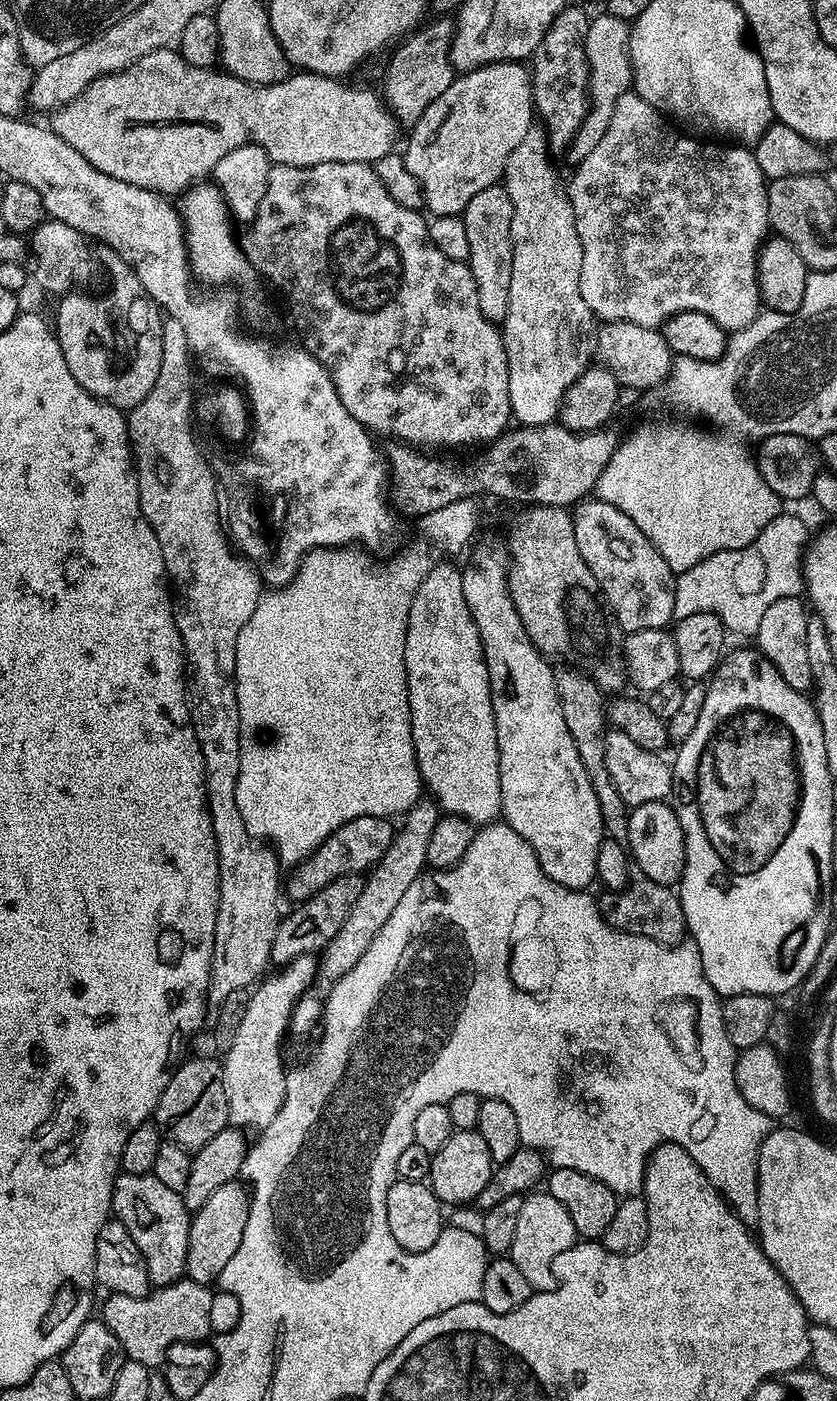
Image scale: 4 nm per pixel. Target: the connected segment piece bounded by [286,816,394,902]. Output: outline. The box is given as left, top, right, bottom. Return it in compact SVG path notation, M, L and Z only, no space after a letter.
M382 816L354 818L338 826L338 830L334 830L334 834L330 834L330 838L322 842L322 846L315 848L307 858L291 869L292 877L289 880L287 877L286 880L287 899L289 896L292 902L309 900L314 894L318 894L318 890L334 882L334 878L367 873L375 868L382 856L386 854L393 835L393 821Z

